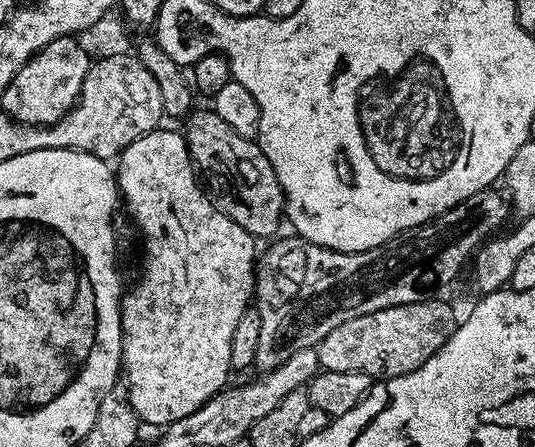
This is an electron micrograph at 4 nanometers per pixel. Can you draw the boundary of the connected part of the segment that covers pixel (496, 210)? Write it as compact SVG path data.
M488 188L477 192L469 196L469 200L438 214L433 220L401 232L396 238L365 252L337 252L306 242L298 236L275 240L280 242L272 241L272 246L264 254L262 251L258 255L255 267L253 309L261 316L261 341L257 344L254 369L259 372L272 370L287 362L293 352L301 352L301 348L310 346L318 347L319 342L325 340L333 328L345 324L345 320L353 320L369 312L381 312L381 308L393 308L397 304L421 302L434 295L438 286L454 280L463 261L467 257L470 259L496 233L494 230L502 224L503 217L509 214L508 199L497 191Z

